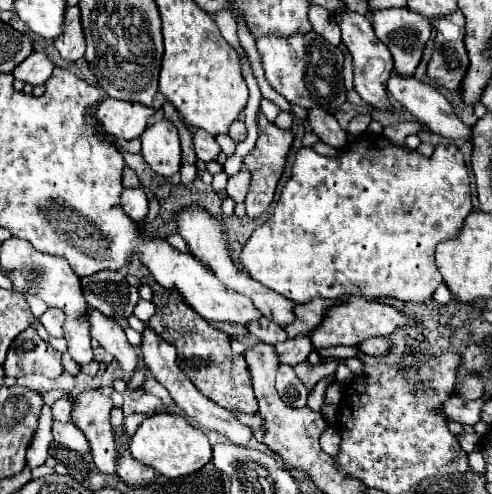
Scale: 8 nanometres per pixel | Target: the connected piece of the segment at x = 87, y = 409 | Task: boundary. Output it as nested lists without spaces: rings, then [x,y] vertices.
[[[91,390],[73,398],[69,418],[87,436],[95,466],[105,474],[115,474],[115,446],[109,424],[111,408],[111,398]]]

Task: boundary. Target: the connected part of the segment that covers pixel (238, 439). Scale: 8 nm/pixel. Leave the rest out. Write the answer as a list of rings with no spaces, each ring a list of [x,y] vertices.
[[[145,326],[143,334],[141,334],[141,356],[143,356],[145,366],[147,366],[147,368],[151,370],[151,374],[155,376],[155,380],[169,390],[171,398],[177,402],[179,408],[185,410],[185,414],[187,414],[189,418],[193,418],[201,428],[209,428],[209,430],[215,430],[215,432],[227,436],[233,444],[247,446],[247,442],[251,440],[253,430],[251,430],[249,426],[241,424],[237,418],[233,418],[231,412],[227,412],[225,408],[221,408],[221,406],[217,406],[215,402],[211,402],[209,398],[205,398],[205,396],[191,384],[191,380],[189,380],[189,378],[179,370],[179,366],[177,366],[177,350],[175,350],[175,346],[169,344],[169,342],[165,342],[163,338],[159,338],[159,334],[157,334],[151,326]]]

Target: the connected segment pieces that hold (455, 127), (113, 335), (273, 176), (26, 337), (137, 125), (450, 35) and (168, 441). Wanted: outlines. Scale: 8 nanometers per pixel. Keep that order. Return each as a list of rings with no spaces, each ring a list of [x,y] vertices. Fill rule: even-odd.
[[[395,72],[391,74],[387,86],[391,96],[401,102],[401,106],[405,106],[417,120],[427,124],[431,132],[451,140],[471,136],[471,128],[457,118],[449,100],[435,86],[417,78],[403,78]]]
[[[91,308],[87,312],[87,322],[91,322],[91,336],[119,360],[125,372],[133,372],[137,366],[137,354],[127,342],[123,328],[113,318],[107,318]]]
[[[257,114],[257,124],[259,124],[257,144],[249,152],[249,156],[243,160],[247,164],[247,168],[251,170],[251,184],[249,184],[249,192],[247,192],[247,198],[245,198],[245,206],[247,206],[247,216],[249,218],[257,218],[271,204],[277,180],[283,174],[283,166],[285,166],[285,158],[287,158],[289,146],[293,142],[291,130],[279,130],[273,122],[267,122],[263,114]]]
[[[27,328],[15,338],[15,342],[11,342],[3,370],[5,376],[13,378],[21,378],[27,374],[43,374],[47,378],[57,378],[63,374],[61,352],[51,348],[35,332],[35,328]]]
[[[107,98],[97,106],[97,120],[101,122],[103,130],[115,138],[139,138],[145,128],[149,118],[155,114],[155,108],[143,106],[143,104],[133,104],[133,102],[123,102],[123,100],[113,100]]]
[[[457,10],[455,14],[449,14],[447,18],[435,18],[433,22],[435,30],[437,30],[437,36],[435,36],[435,52],[429,60],[429,78],[437,84],[437,86],[443,86],[447,90],[457,90],[461,92],[461,82],[469,70],[469,56],[467,56],[467,50],[465,50],[465,18],[463,14]]]
[[[159,412],[159,414],[145,418],[139,424],[137,432],[131,436],[129,452],[139,462],[153,466],[165,478],[179,478],[179,476],[193,474],[211,460],[211,444],[207,436],[199,428],[191,426],[185,420],[185,416],[171,414],[171,412]]]

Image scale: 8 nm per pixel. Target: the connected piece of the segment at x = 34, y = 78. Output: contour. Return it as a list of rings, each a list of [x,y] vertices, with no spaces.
[[[33,52],[27,60],[23,60],[13,70],[13,76],[15,76],[15,80],[23,80],[25,84],[41,86],[41,84],[45,84],[49,80],[53,68],[55,68],[53,62],[43,52]]]

